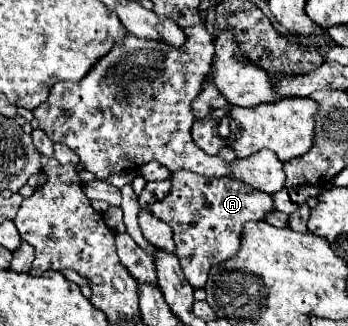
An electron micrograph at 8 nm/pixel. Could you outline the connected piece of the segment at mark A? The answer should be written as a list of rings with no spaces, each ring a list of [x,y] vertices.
[[[178,169],[172,173],[170,181],[170,193],[162,201],[150,203],[148,209],[154,213],[154,217],[172,227],[176,257],[184,277],[194,289],[202,289],[212,265],[228,261],[240,251],[244,225],[248,221],[264,221],[266,215],[274,211],[274,201],[272,195],[260,193],[242,181],[232,181],[232,177],[204,177]]]

